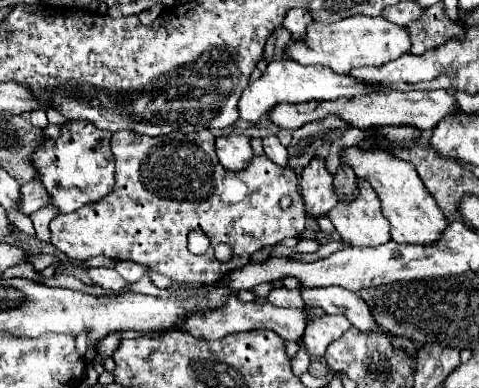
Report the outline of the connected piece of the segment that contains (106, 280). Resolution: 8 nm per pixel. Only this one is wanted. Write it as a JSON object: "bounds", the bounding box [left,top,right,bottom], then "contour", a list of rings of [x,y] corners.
{"bounds":[87,267,129,293],"contour":[[[97,267],[97,269],[89,269],[87,271],[89,279],[103,287],[103,289],[111,289],[115,293],[125,293],[129,291],[129,283],[115,271],[115,269],[107,269],[107,267]]]}

